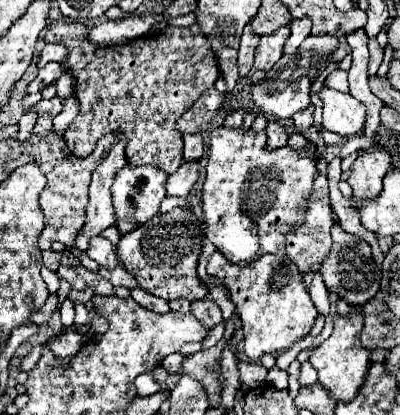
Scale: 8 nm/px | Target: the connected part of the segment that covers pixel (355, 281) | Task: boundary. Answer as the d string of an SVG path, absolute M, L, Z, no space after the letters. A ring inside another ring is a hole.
M338 224L332 228L332 252L322 262L322 276L324 284L328 284L328 290L336 294L338 298L346 300L352 306L362 306L364 302L372 300L380 290L380 268L370 256L370 244L362 240L356 242L356 238L348 232L344 232Z

